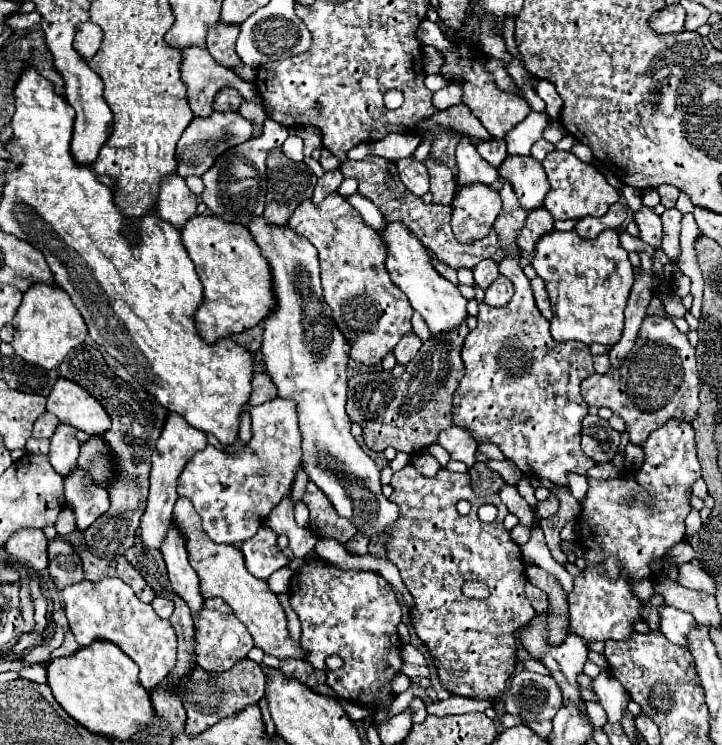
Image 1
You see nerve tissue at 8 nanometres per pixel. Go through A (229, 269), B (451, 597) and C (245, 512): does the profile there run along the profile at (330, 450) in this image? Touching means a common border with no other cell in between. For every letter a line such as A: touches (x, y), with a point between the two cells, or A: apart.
A: touches (270, 268)
B: touches (396, 517)
C: touches (297, 423)

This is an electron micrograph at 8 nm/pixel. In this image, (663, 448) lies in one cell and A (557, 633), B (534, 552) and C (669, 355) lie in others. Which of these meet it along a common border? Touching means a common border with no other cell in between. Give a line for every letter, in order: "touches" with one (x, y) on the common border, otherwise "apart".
A: touches (568, 612)
B: touches (573, 585)
C: touches (663, 426)

